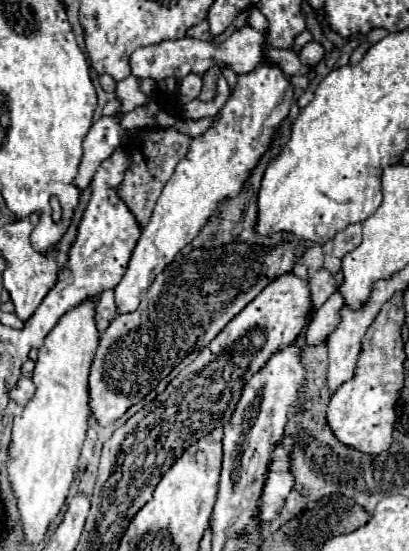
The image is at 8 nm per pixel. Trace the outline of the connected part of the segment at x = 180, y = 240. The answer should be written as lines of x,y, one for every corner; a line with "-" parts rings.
260,64
254,72
238,76
236,90
226,100
216,124
192,140
190,152
178,162
176,172
166,182
156,200
152,218
132,252
128,270
114,288
118,314
134,312
148,292
154,278
176,258
176,254
196,238
204,222
222,198
236,196
250,170
266,152
280,122
288,116
292,104
292,86
278,66

